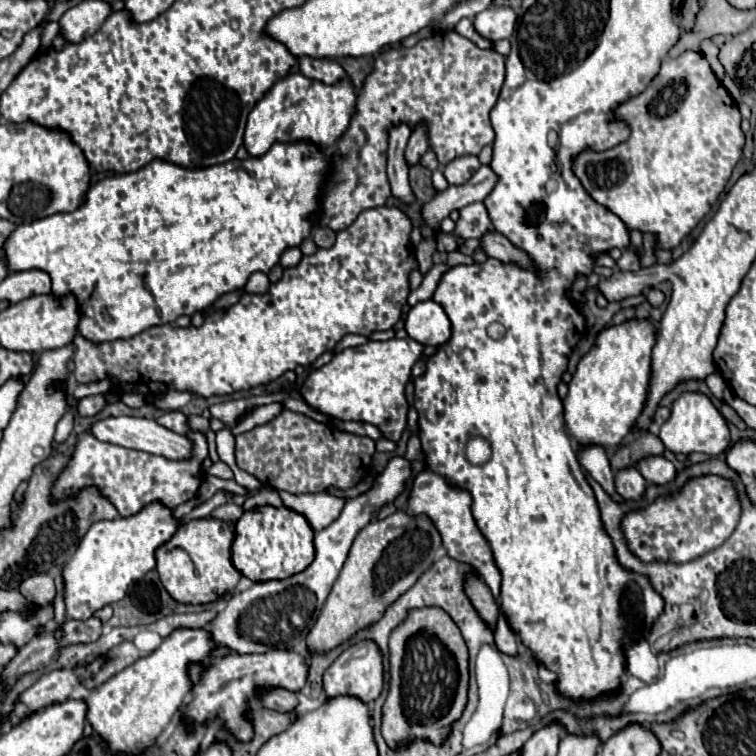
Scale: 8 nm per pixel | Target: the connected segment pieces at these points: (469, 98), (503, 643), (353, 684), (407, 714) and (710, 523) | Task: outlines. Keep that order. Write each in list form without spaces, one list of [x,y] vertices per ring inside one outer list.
[[[442,31],[430,39],[418,41],[414,47],[388,49],[380,53],[374,61],[372,73],[364,79],[358,91],[356,111],[350,125],[336,149],[332,151],[330,169],[322,181],[320,191],[320,211],[310,217],[318,227],[330,227],[332,231],[342,231],[348,227],[358,213],[372,207],[386,205],[390,197],[390,187],[386,187],[386,151],[388,151],[388,131],[396,125],[406,123],[410,129],[426,125],[430,149],[436,153],[438,163],[444,167],[460,155],[478,155],[484,145],[494,141],[494,131],[490,125],[490,109],[496,105],[500,87],[504,83],[504,57],[494,49],[478,49],[472,41],[458,35],[456,31]]]
[[[504,615],[500,617],[500,623],[496,625],[494,641],[496,641],[496,647],[498,647],[498,651],[500,651],[500,653],[510,655],[510,657],[518,657],[520,649],[518,649],[516,637],[514,637],[512,629],[508,627],[508,621],[506,621],[506,617],[504,617]]]
[[[358,641],[348,647],[324,673],[324,693],[326,699],[340,695],[354,695],[362,703],[372,703],[382,693],[382,655],[374,641]]]
[[[440,607],[410,609],[388,639],[390,689],[382,705],[382,737],[390,749],[414,739],[442,745],[468,703],[468,647],[452,617]]]
[[[708,475],[688,481],[678,495],[658,499],[654,505],[630,513],[622,527],[626,531],[628,545],[640,559],[672,559],[674,563],[686,563],[704,555],[704,551],[716,549],[734,531],[740,517],[740,505],[730,481]]]

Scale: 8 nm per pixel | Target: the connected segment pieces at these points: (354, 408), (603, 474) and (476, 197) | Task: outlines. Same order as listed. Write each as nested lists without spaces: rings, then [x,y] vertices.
[[[388,339],[388,341],[368,341],[358,347],[344,349],[334,355],[330,363],[322,365],[308,375],[300,387],[304,401],[328,417],[344,421],[364,421],[376,425],[382,435],[390,441],[398,441],[406,429],[406,383],[410,381],[412,365],[420,359],[422,345],[414,339]]]
[[[580,447],[578,449],[578,459],[580,459],[580,465],[602,485],[602,489],[618,503],[622,503],[624,499],[616,493],[616,487],[614,487],[614,473],[610,469],[610,463],[608,463],[608,457],[604,453],[602,447]]]
[[[482,165],[466,183],[448,187],[446,191],[436,193],[428,203],[424,203],[420,209],[420,217],[428,227],[436,231],[442,219],[448,217],[452,211],[458,211],[476,201],[484,201],[494,185],[496,185],[494,171],[488,165]]]

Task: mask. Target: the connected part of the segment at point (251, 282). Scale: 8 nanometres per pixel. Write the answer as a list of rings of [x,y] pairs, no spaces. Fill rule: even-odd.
[[[256,271],[256,273],[252,273],[252,275],[250,275],[250,279],[248,279],[248,283],[246,283],[246,287],[244,287],[244,289],[246,289],[248,293],[264,293],[268,287],[270,287],[268,275],[266,275],[266,273]]]

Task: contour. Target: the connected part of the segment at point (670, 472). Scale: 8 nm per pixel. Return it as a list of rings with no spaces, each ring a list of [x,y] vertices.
[[[666,457],[644,459],[644,463],[640,463],[638,471],[642,473],[642,477],[648,483],[654,483],[654,485],[668,485],[670,481],[676,479],[676,469]]]

